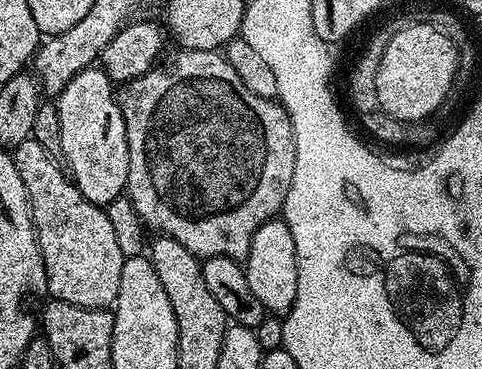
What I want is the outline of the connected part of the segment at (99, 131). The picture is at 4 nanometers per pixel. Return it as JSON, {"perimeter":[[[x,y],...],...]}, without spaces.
{"perimeter":[[[103,68],[82,70],[77,76],[73,76],[73,80],[69,80],[67,87],[57,96],[57,105],[61,116],[59,150],[67,157],[66,169],[70,177],[81,192],[81,196],[85,196],[85,200],[89,200],[94,206],[110,207],[110,202],[124,197],[129,176],[129,144],[125,132],[125,120],[121,116],[113,81]]]}

